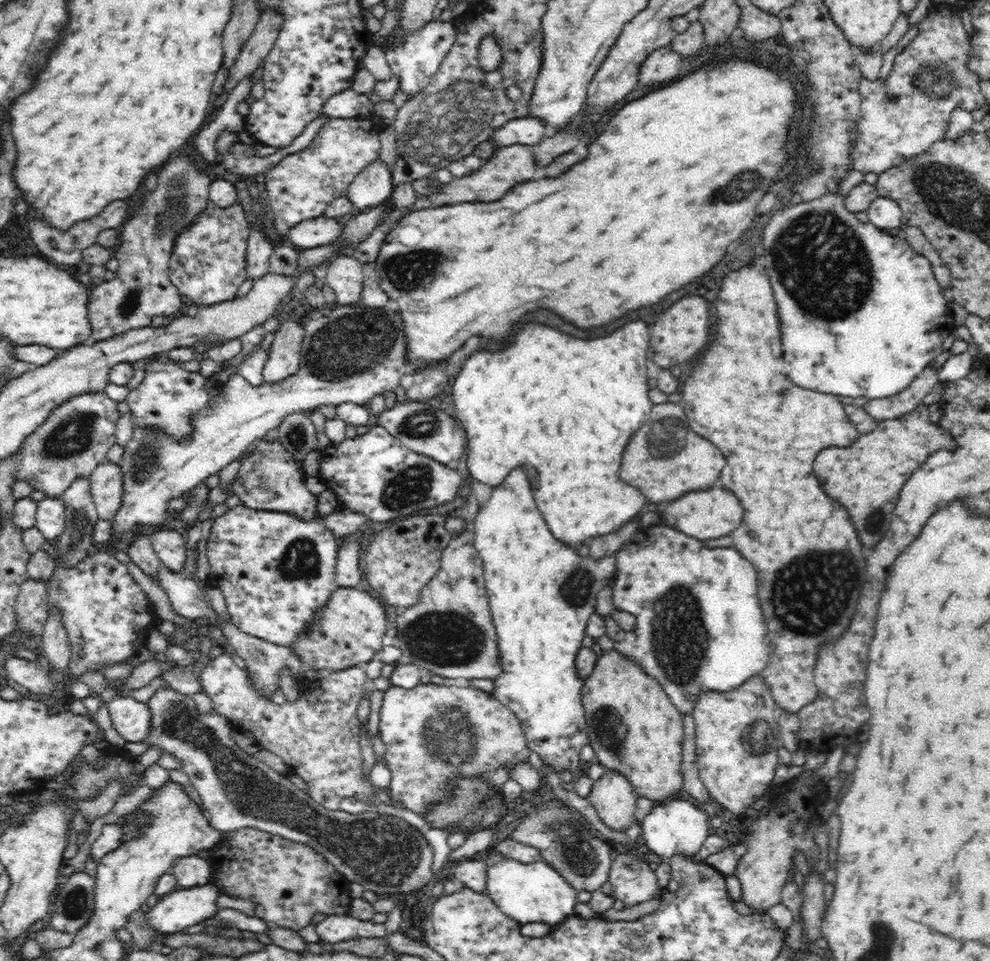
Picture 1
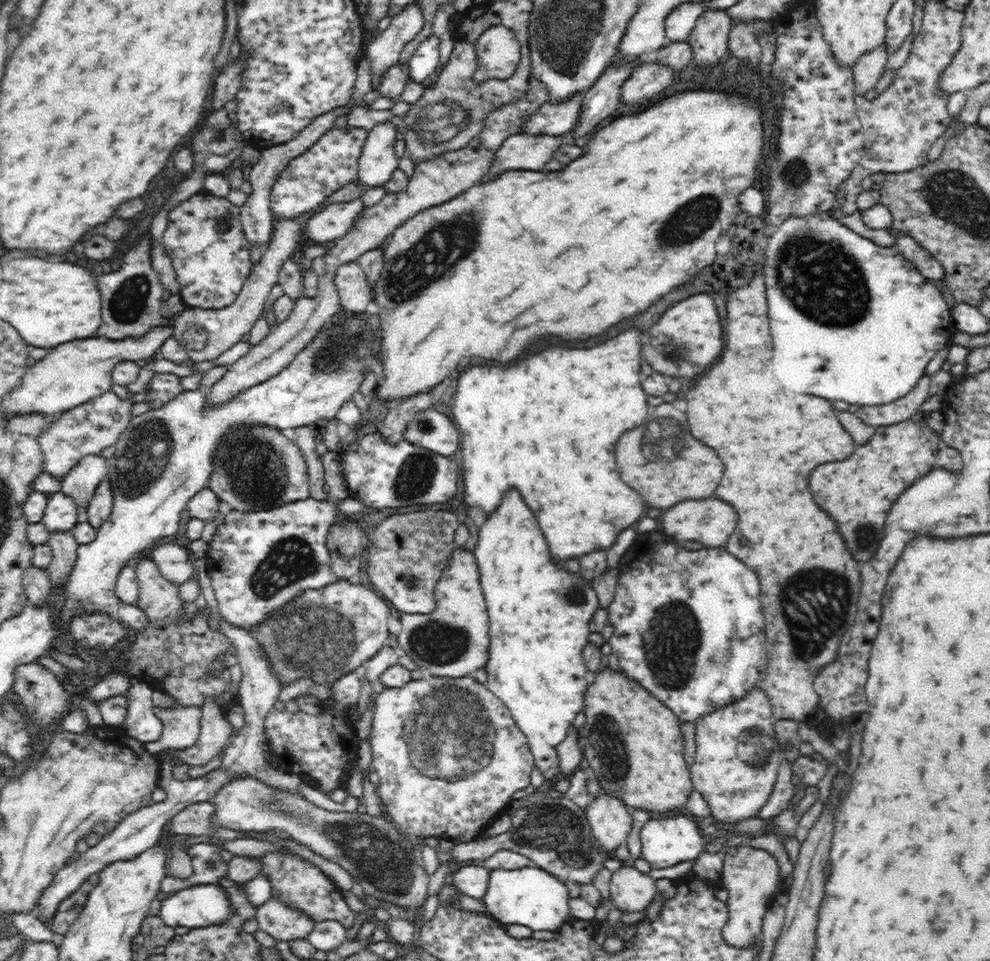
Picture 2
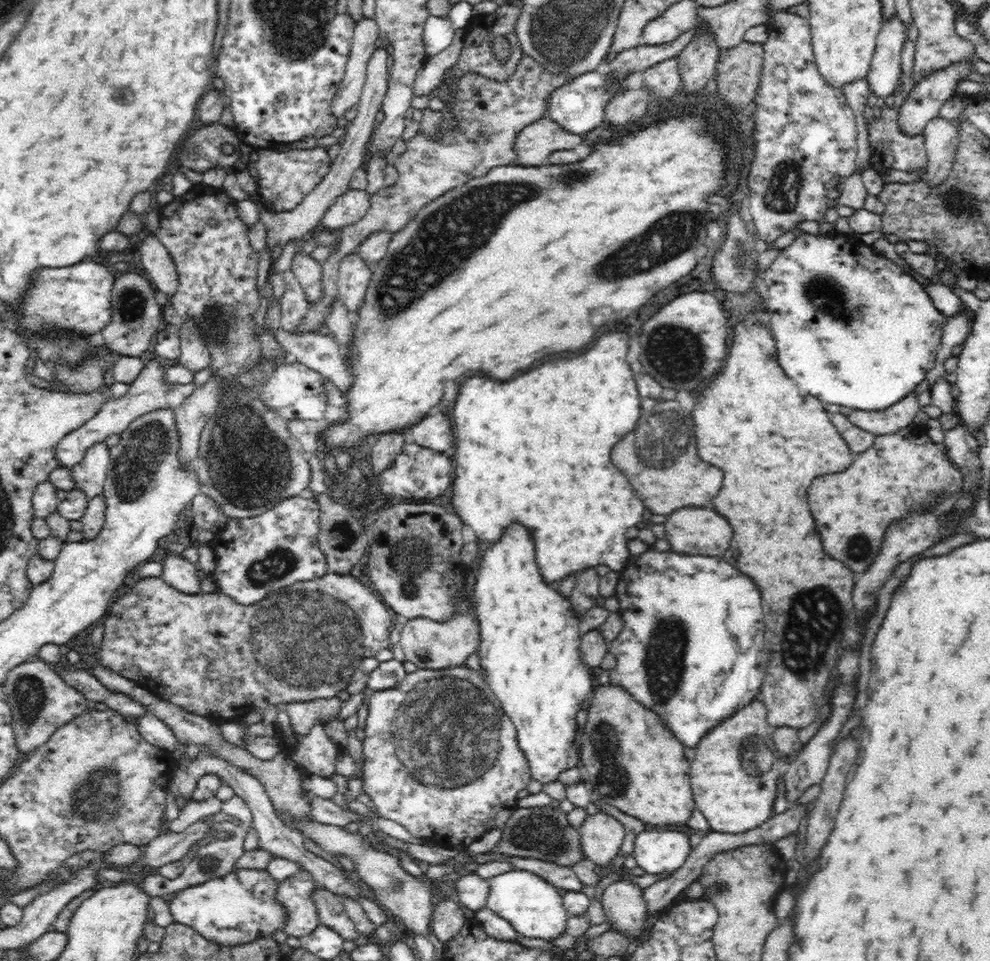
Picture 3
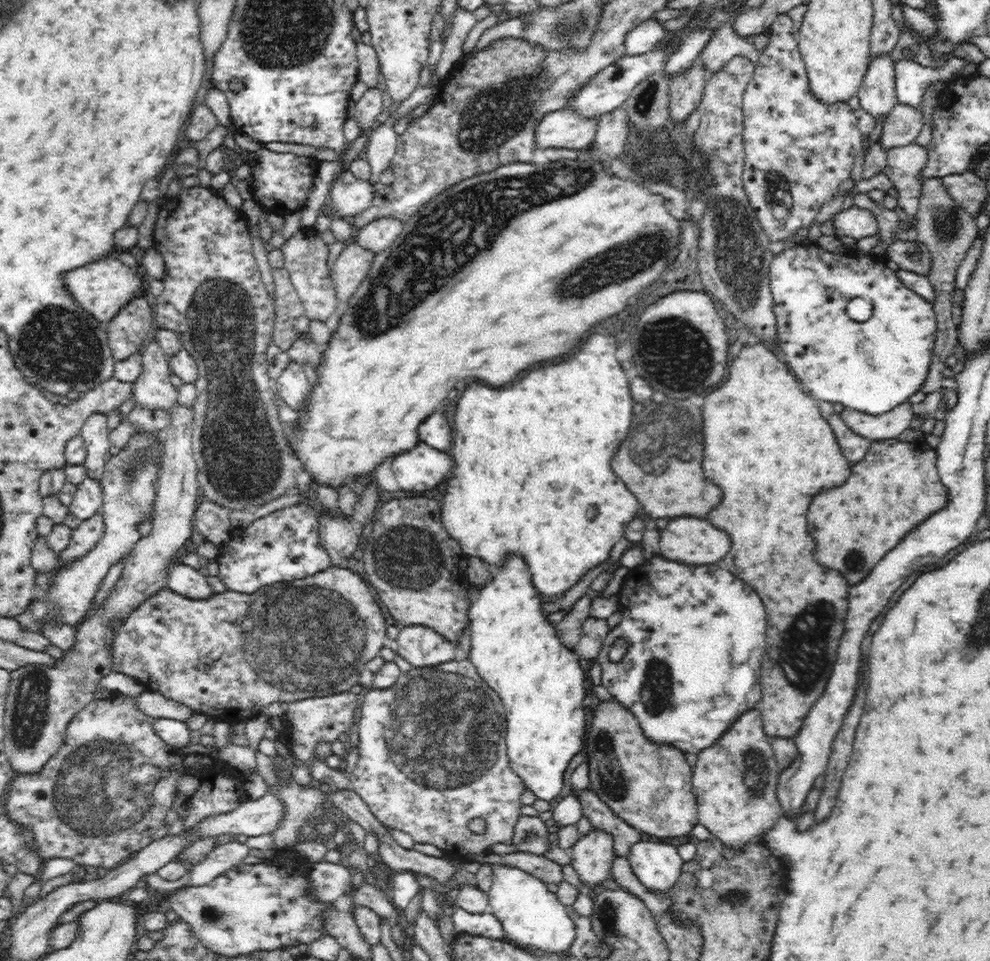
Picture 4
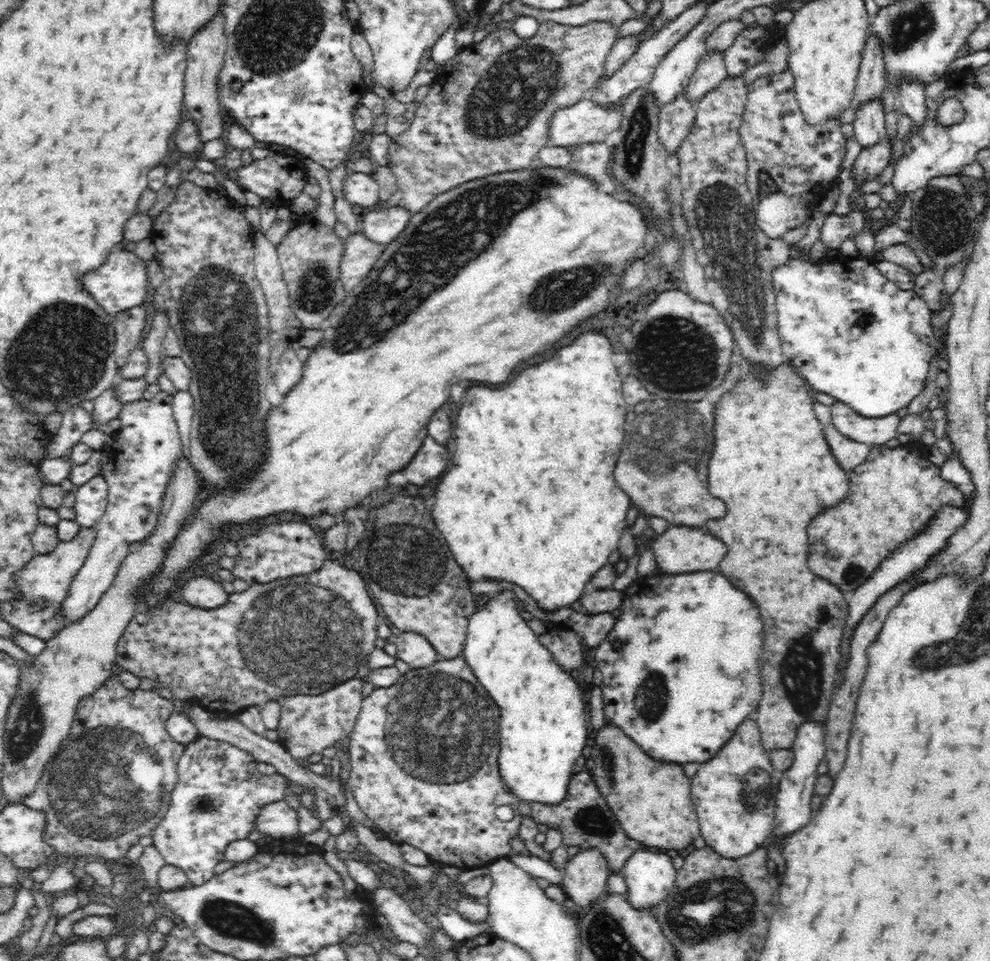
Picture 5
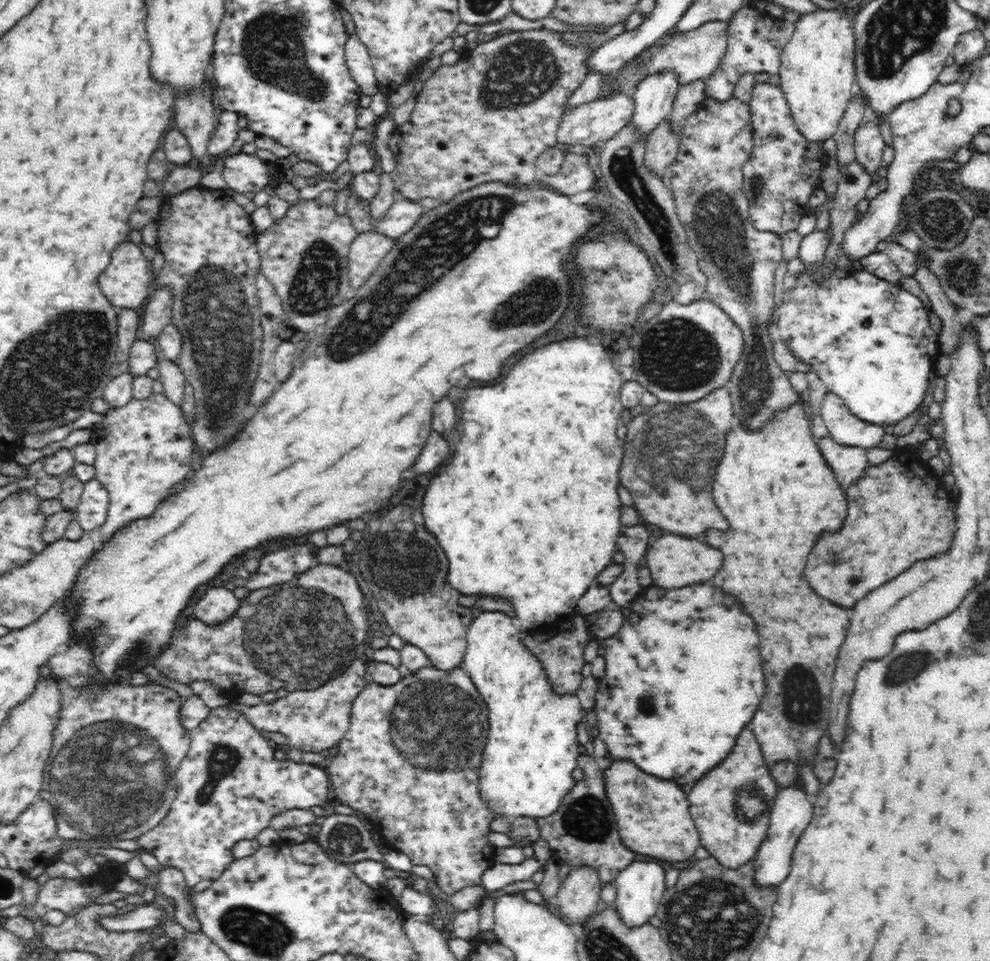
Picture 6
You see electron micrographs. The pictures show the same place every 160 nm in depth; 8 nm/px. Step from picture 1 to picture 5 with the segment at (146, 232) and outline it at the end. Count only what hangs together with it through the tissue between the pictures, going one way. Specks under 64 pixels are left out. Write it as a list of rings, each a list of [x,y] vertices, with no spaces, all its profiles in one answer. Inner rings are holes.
[[[144,306],[130,308],[118,312],[113,316],[115,329],[115,347],[113,352],[116,365],[124,367],[129,360],[129,354],[136,348],[141,347],[142,331],[146,324],[146,310]]]

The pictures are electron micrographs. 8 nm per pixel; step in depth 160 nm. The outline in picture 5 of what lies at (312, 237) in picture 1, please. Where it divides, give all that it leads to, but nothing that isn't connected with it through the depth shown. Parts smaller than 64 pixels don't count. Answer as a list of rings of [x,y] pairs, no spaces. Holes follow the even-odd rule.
[[[350,170],[344,178],[342,195],[352,205],[373,206],[379,200],[379,184],[372,178],[372,175]]]

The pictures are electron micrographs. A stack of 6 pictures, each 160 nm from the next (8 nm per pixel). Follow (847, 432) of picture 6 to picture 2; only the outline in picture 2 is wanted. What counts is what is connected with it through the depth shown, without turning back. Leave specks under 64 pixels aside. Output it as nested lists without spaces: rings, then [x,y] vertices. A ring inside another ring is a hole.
[[[924,375],[915,384],[914,388],[906,396],[880,406],[860,406],[856,410],[856,416],[866,424],[874,427],[890,426],[912,418],[920,406],[928,398],[930,376]]]

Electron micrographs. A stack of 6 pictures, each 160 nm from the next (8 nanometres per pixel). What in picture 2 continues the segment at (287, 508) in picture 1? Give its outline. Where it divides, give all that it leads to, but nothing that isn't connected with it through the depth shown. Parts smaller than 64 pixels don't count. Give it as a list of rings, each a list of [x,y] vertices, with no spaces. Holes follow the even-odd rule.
[[[250,425],[236,427],[236,430],[220,440],[212,455],[214,468],[207,486],[217,494],[223,506],[240,512],[264,512],[295,500],[307,499],[286,496],[290,486],[268,486],[268,482],[274,480],[288,480],[282,448],[278,448],[276,444],[276,438],[283,436],[280,432],[277,428],[266,425]]]

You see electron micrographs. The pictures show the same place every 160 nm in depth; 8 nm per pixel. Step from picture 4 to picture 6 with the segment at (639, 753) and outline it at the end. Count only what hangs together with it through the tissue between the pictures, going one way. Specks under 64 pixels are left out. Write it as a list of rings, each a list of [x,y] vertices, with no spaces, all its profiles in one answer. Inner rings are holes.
[[[613,760],[603,772],[606,795],[624,847],[636,854],[666,862],[684,862],[692,858],[701,843],[688,810],[686,794],[678,784],[640,772],[631,760]]]

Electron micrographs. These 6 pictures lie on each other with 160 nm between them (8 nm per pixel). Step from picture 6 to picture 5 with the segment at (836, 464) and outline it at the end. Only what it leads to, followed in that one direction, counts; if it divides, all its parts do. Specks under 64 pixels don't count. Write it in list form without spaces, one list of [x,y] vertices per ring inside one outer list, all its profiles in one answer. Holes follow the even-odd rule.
[[[833,423],[824,425],[824,437],[828,441],[831,453],[837,463],[846,470],[846,474],[853,468],[860,466],[870,454],[870,445],[856,442],[844,435],[840,435]]]

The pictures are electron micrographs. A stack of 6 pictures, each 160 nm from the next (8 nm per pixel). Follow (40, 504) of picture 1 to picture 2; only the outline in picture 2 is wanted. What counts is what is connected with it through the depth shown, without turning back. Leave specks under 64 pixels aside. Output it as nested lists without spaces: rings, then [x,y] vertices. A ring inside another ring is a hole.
[[[58,491],[48,498],[42,523],[48,532],[72,531],[78,523],[78,507],[72,497]]]

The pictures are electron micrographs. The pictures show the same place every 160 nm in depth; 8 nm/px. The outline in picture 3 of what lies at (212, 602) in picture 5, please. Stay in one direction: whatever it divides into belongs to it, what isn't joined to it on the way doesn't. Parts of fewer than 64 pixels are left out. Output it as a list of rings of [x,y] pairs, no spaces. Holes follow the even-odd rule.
[[[166,557],[161,560],[163,571],[161,578],[172,588],[190,595],[200,593],[200,584],[203,578],[201,572],[189,560],[178,557]]]

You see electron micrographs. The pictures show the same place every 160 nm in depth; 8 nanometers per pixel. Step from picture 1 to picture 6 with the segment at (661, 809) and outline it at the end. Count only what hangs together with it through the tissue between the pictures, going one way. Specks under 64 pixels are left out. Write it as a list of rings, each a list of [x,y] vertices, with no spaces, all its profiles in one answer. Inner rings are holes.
[[[652,858],[648,861],[634,861],[619,872],[615,878],[616,898],[611,905],[628,928],[642,926],[657,914],[660,899],[667,890],[664,876],[664,869]]]

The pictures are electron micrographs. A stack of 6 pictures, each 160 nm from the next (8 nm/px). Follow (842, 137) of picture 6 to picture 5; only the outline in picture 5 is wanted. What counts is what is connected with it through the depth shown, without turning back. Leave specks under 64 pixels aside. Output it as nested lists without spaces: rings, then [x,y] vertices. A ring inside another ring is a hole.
[[[869,34],[861,54],[861,64],[854,89],[854,100],[852,100],[850,107],[856,109],[867,101],[880,99],[880,94],[882,94],[886,85],[883,58],[884,53],[880,40],[873,34]]]

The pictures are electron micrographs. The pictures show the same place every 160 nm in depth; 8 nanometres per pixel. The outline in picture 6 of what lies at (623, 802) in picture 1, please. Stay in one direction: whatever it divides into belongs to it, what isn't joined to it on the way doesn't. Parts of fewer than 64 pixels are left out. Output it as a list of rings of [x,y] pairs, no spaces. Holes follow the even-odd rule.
[[[591,866],[572,867],[555,896],[558,915],[578,929],[602,907],[600,877]]]

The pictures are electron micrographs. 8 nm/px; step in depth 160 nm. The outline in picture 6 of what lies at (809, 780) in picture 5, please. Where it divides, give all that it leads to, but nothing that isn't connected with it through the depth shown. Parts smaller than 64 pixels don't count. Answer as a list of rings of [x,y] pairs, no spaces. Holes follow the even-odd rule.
[[[803,784],[780,788],[773,800],[771,812],[768,834],[753,859],[753,876],[755,876],[753,879],[759,886],[778,886],[790,874],[795,845],[814,816],[813,799],[807,796]]]

